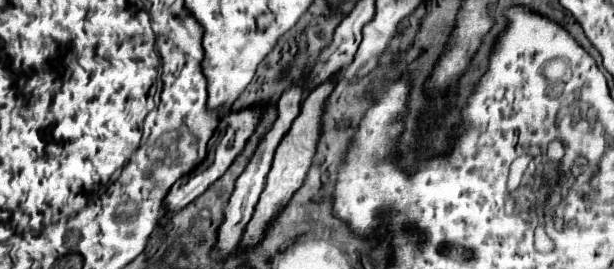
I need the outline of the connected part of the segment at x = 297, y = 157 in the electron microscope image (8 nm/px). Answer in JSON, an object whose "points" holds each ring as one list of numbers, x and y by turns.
{"points":[[334,81,324,83,322,87,318,87,318,91,310,93,302,105,300,115,294,119,290,131,282,137,276,153,274,153,274,161,272,161,272,169,266,177,266,187,260,195,258,207,254,211,254,217,250,219,246,231,244,231,244,239,242,245,254,245,262,239,266,225,284,209,284,205,290,201,290,197,294,195,294,191,302,185,302,179,306,177,310,163,312,163,312,155,314,155,314,147,318,141,318,133,320,133,320,115,322,115,322,107,324,107,324,99,328,97,328,93,334,89]]}

